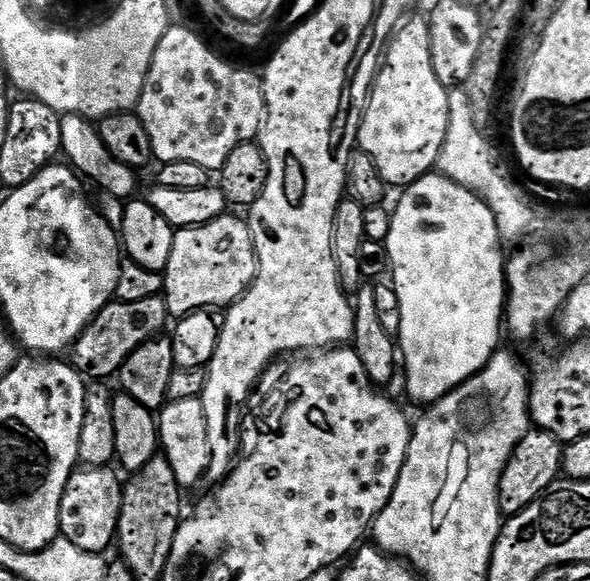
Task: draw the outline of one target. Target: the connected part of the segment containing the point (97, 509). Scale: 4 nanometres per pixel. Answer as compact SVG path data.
M81 467L69 477L67 487L63 491L63 499L59 503L60 536L65 537L75 547L83 547L83 551L104 554L108 545L112 546L117 540L119 515L123 503L123 481L117 478L113 467Z

